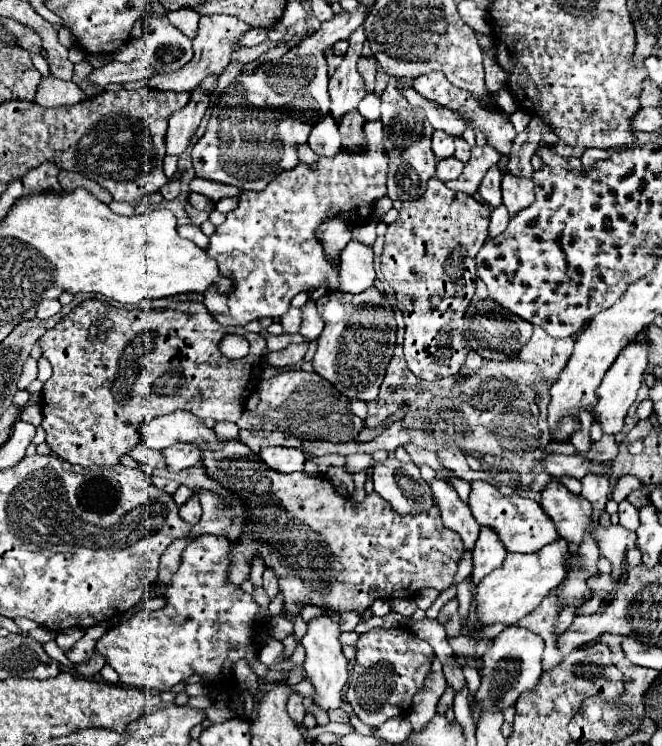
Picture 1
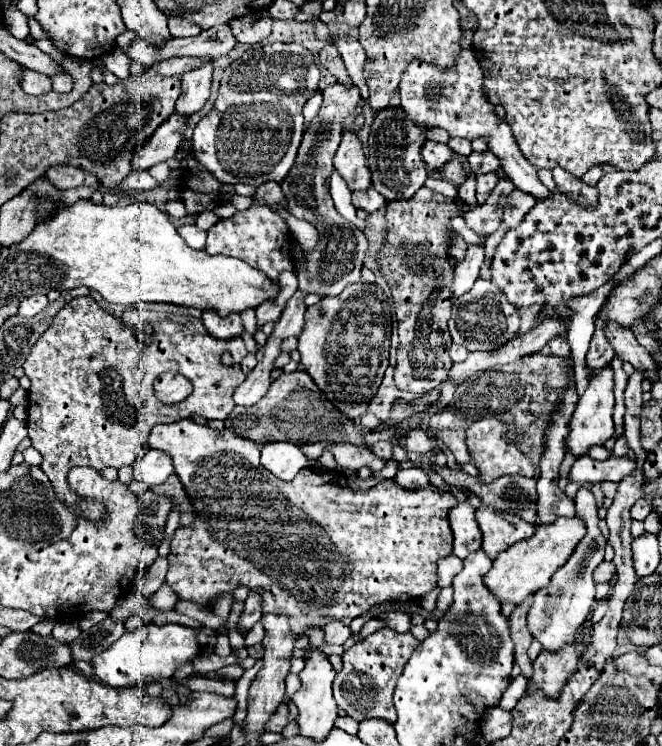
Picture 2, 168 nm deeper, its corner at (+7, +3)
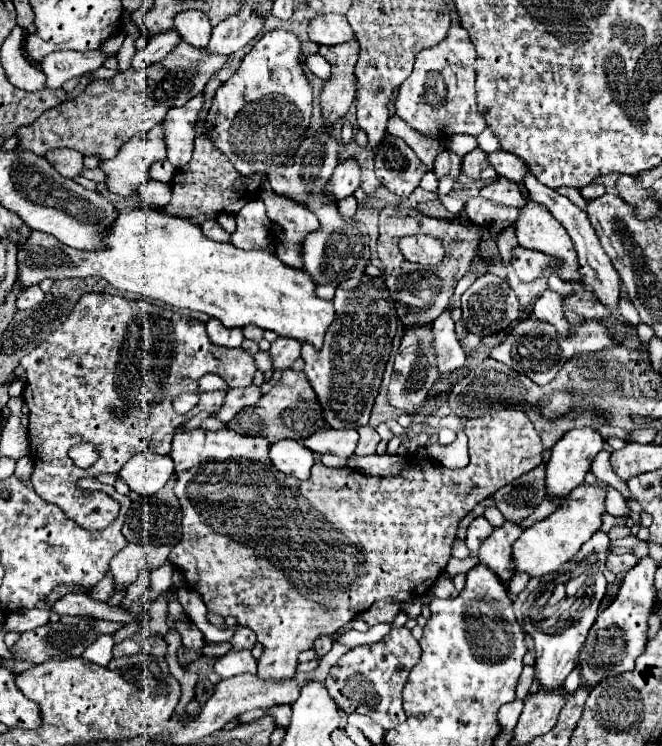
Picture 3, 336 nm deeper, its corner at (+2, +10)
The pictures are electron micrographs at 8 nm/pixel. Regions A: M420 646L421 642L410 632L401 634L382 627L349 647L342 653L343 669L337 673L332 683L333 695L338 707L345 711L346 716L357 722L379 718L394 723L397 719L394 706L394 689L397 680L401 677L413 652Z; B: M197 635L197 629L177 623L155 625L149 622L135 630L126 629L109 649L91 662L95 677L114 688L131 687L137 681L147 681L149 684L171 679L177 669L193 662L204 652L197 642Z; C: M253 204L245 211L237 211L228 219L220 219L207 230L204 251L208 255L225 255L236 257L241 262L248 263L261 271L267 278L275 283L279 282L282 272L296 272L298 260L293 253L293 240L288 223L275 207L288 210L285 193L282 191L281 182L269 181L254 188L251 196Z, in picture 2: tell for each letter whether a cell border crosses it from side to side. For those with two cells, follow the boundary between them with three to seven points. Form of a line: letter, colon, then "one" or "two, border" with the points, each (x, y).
A: one
B: one
C: one

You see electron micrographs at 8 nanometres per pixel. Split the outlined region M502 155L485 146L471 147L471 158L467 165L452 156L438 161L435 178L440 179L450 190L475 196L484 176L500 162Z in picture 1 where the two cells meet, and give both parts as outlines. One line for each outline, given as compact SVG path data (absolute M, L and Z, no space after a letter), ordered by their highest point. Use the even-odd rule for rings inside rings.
M487 143L485 146L471 147L471 158L464 165L461 176L457 180L443 181L450 190L475 196L484 176L500 162L502 155L496 149L492 149Z
M452 156L451 158L445 158L438 161L435 178L441 181L453 181L457 180L461 176L464 169L464 164Z

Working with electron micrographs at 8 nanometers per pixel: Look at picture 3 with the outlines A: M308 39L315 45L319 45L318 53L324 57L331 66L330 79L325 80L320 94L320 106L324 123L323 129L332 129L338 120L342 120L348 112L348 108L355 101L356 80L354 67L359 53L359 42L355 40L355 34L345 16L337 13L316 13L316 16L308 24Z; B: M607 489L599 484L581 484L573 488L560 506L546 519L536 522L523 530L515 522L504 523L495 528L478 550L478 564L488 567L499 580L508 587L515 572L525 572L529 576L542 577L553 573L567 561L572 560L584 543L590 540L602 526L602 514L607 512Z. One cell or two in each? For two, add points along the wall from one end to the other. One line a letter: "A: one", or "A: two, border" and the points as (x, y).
A: two, border (354, 39), (337, 43), (320, 46)
B: two, border (523, 530), (512, 544), (511, 565), (515, 571)

